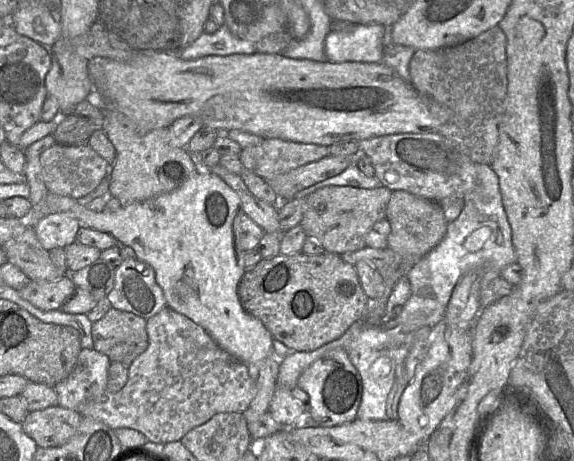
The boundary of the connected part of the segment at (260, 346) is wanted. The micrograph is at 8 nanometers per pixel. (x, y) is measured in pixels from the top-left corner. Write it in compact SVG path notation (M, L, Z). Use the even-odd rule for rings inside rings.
M197 171L176 190L144 202L121 206L114 213L90 211L71 197L61 199L61 205L70 211L70 216L78 220L79 227L107 233L122 245L132 248L138 260L154 270L156 283L163 291L166 305L202 327L222 350L247 365L276 354L272 335L259 319L243 309L239 301L237 285L246 267L245 251L237 244L234 219L242 212L241 202L238 195L218 176Z

